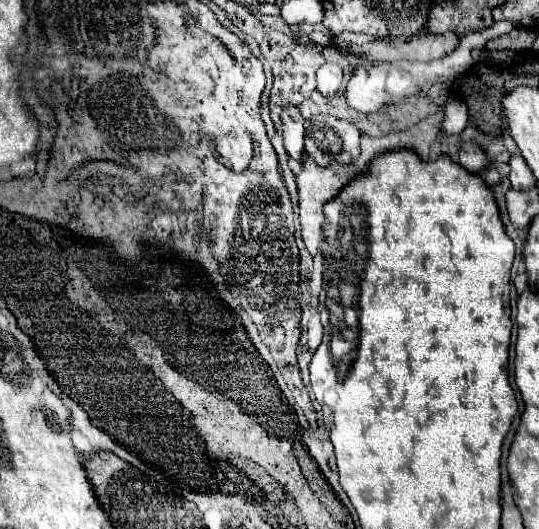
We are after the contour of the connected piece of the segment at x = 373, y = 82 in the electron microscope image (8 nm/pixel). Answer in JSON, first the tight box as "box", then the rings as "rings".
{"box":[346,22,516,112],"rings":[[[494,22],[492,28],[488,30],[480,30],[480,32],[470,32],[466,34],[458,48],[440,58],[440,60],[432,60],[432,62],[408,62],[408,60],[398,60],[398,62],[382,62],[382,64],[374,64],[370,68],[366,66],[360,66],[352,72],[350,80],[348,80],[348,86],[346,86],[346,102],[358,110],[358,112],[378,112],[384,104],[394,104],[394,102],[400,102],[412,94],[416,94],[418,90],[426,90],[430,88],[432,84],[442,84],[442,82],[452,82],[456,76],[464,74],[472,64],[472,56],[470,56],[470,50],[476,48],[476,46],[484,46],[488,40],[496,38],[496,36],[502,36],[502,34],[508,34],[510,30],[514,30],[516,24],[514,22]]]}

